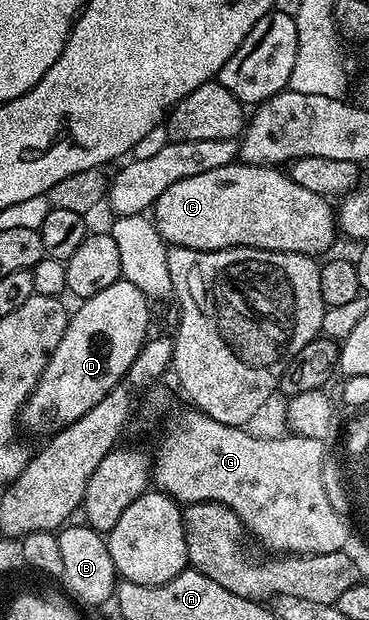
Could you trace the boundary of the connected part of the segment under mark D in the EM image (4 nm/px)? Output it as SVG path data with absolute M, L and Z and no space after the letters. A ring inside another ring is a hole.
M119 280L116 284L104 288L104 292L96 292L96 296L81 299L79 306L82 307L75 314L73 311L69 315L64 336L60 336L60 344L56 344L56 352L50 357L36 388L30 393L30 399L22 408L21 425L25 429L27 426L34 434L49 436L61 430L63 426L80 420L89 410L96 408L96 404L100 404L100 400L104 400L104 396L108 396L108 392L115 390L125 378L128 368L132 368L136 356L151 333L151 299L131 282Z

